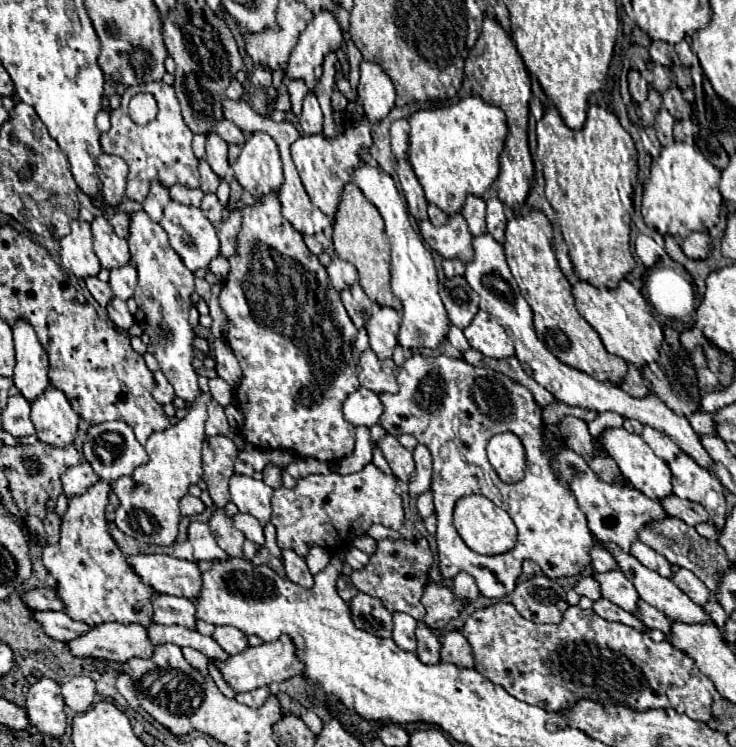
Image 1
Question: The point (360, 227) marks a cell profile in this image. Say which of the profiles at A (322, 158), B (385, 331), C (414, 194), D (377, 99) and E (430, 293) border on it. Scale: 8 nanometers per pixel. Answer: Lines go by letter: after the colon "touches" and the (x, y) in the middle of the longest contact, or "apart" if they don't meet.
A: touches (340, 199)
B: touches (389, 307)
C: apart
D: apart
E: touches (387, 237)

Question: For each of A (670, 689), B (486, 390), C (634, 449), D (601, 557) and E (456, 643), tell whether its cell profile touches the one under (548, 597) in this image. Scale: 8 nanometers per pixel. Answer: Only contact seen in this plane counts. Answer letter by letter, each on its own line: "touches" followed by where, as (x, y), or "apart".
A: touches (534, 621)
B: touches (513, 588)
C: apart
D: apart
E: apart

